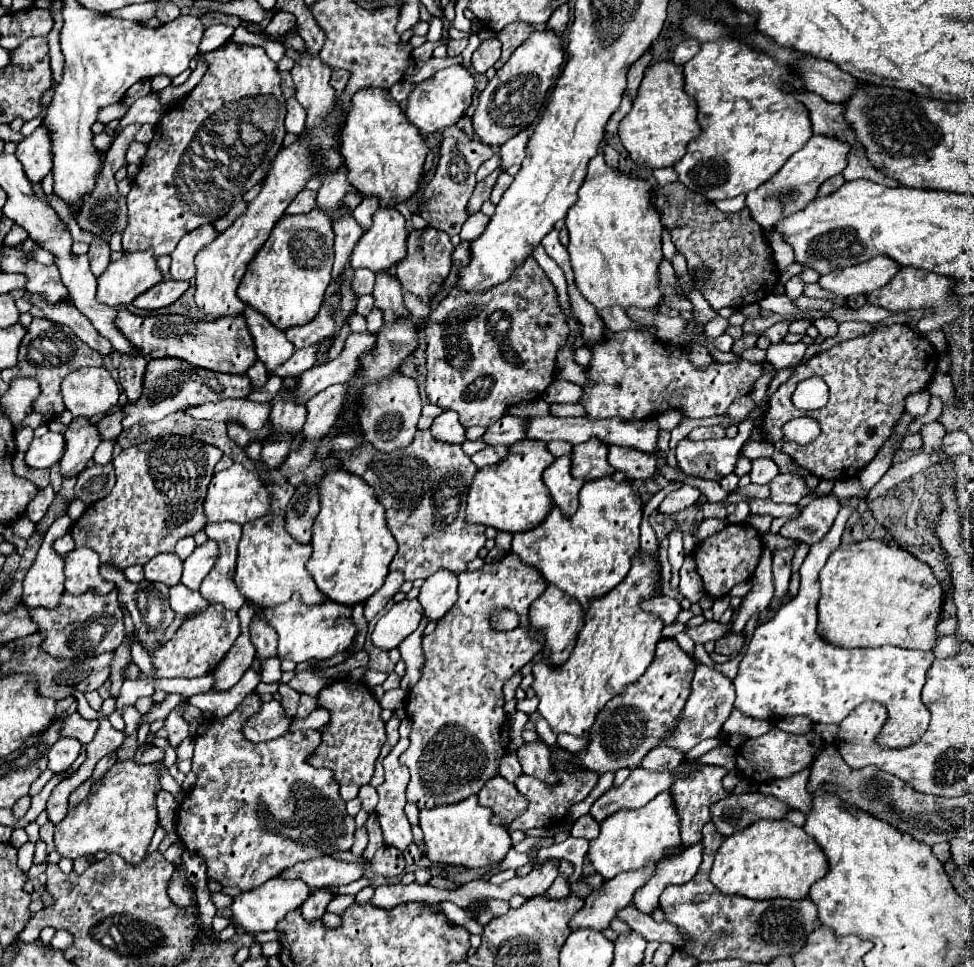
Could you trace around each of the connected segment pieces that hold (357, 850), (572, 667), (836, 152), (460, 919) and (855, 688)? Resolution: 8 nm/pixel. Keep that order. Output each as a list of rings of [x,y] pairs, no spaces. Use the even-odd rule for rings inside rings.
[[[361,826],[357,832],[355,832],[355,844],[351,848],[353,854],[361,854],[361,850],[367,846],[367,828]]]
[[[639,552],[637,558],[633,558],[633,566],[627,574],[627,578],[623,580],[623,584],[615,586],[615,590],[611,590],[611,594],[603,594],[599,598],[595,598],[595,602],[591,602],[587,614],[585,614],[585,626],[579,632],[577,644],[569,656],[567,662],[563,662],[561,666],[553,666],[545,656],[533,666],[533,690],[539,698],[539,714],[549,722],[549,726],[553,728],[555,734],[559,732],[569,732],[575,736],[587,736],[591,724],[595,722],[597,712],[605,706],[607,700],[611,700],[615,694],[619,694],[627,684],[635,682],[651,664],[653,656],[655,656],[655,646],[657,642],[663,638],[661,630],[663,630],[663,620],[651,612],[645,612],[641,608],[641,602],[647,598],[653,598],[661,586],[661,576],[657,574],[657,560],[647,554],[647,552]]]
[[[813,134],[813,138],[799,152],[795,152],[773,178],[747,194],[745,204],[751,210],[751,218],[759,226],[769,230],[779,222],[779,218],[787,218],[803,210],[817,196],[817,190],[825,180],[843,172],[843,168],[847,166],[849,150],[851,146],[839,138]]]
[[[449,901],[438,903],[446,917],[456,924],[465,926],[470,934],[481,935],[484,927],[475,920],[467,909],[459,908]]]
[[[858,496],[850,498],[849,503],[841,507],[831,532],[823,538],[823,542],[811,546],[805,562],[801,564],[801,586],[797,596],[785,604],[785,610],[779,610],[771,622],[755,630],[739,664],[739,674],[733,680],[737,690],[735,708],[761,720],[809,716],[817,724],[841,722],[861,702],[875,700],[885,704],[889,712],[887,724],[876,738],[877,743],[879,746],[899,748],[917,742],[929,726],[929,710],[921,702],[921,688],[925,684],[925,674],[935,660],[933,652],[897,646],[847,650],[827,644],[817,634],[819,570],[825,566],[829,554],[839,546],[845,524],[860,501]]]

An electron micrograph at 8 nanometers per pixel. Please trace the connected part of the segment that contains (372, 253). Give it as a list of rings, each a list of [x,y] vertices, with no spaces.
[[[379,208],[373,216],[373,226],[361,236],[353,250],[353,270],[367,268],[371,272],[389,272],[407,254],[405,218],[397,208]]]

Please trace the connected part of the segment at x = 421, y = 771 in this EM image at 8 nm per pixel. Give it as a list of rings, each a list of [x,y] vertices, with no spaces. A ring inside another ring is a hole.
[[[507,554],[497,564],[485,564],[479,570],[465,570],[465,572],[459,574],[459,600],[455,604],[455,610],[451,610],[451,614],[447,614],[447,618],[439,620],[433,634],[423,638],[425,662],[423,662],[423,670],[421,670],[421,680],[409,690],[409,696],[407,696],[407,712],[411,716],[413,730],[411,730],[411,746],[405,750],[405,754],[401,754],[401,762],[405,762],[405,766],[409,766],[409,770],[411,770],[411,780],[409,780],[409,786],[407,786],[407,800],[409,802],[415,802],[419,808],[455,804],[455,802],[461,802],[461,800],[469,798],[471,794],[477,794],[487,780],[491,780],[491,778],[495,778],[499,774],[499,760],[505,754],[507,744],[509,744],[509,736],[503,734],[507,730],[507,720],[505,720],[505,710],[503,710],[503,704],[505,704],[503,686],[515,672],[519,672],[527,662],[531,662],[537,652],[543,650],[543,634],[531,632],[531,626],[529,626],[529,606],[531,606],[531,602],[535,598],[539,598],[539,594],[543,594],[545,588],[547,588],[547,584],[543,582],[543,576],[537,570],[527,570],[527,566],[523,566],[519,562],[519,558],[515,558],[515,554]],[[503,608],[511,608],[511,610],[517,608],[517,614],[521,616],[519,626],[515,630],[511,630],[511,632],[495,632],[491,628],[491,624],[489,624],[491,614],[497,612],[497,610],[503,610]]]

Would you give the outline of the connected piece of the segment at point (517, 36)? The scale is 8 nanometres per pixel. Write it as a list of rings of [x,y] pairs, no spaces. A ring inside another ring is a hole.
[[[513,22],[513,24],[507,24],[497,36],[503,44],[503,54],[501,58],[495,62],[495,68],[501,68],[509,56],[515,52],[515,48],[519,48],[529,36],[531,32],[535,32],[535,26],[533,24],[527,24],[527,22]]]

